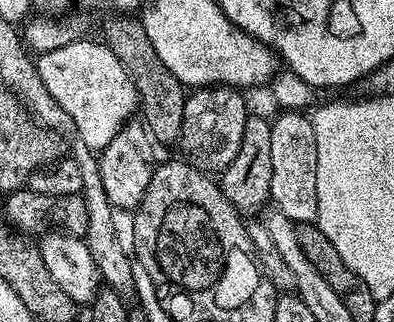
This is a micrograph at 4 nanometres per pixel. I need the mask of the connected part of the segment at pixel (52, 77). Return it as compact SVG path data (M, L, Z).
M79 38L68 46L60 46L51 52L43 52L37 57L36 65L38 75L44 82L48 94L55 99L67 111L72 121L78 127L78 140L82 141L94 152L100 152L106 148L108 142L115 137L115 134L127 123L134 113L139 109L140 101L138 91L135 88L134 80L124 70L123 64L112 50L106 47L105 43L94 40Z

